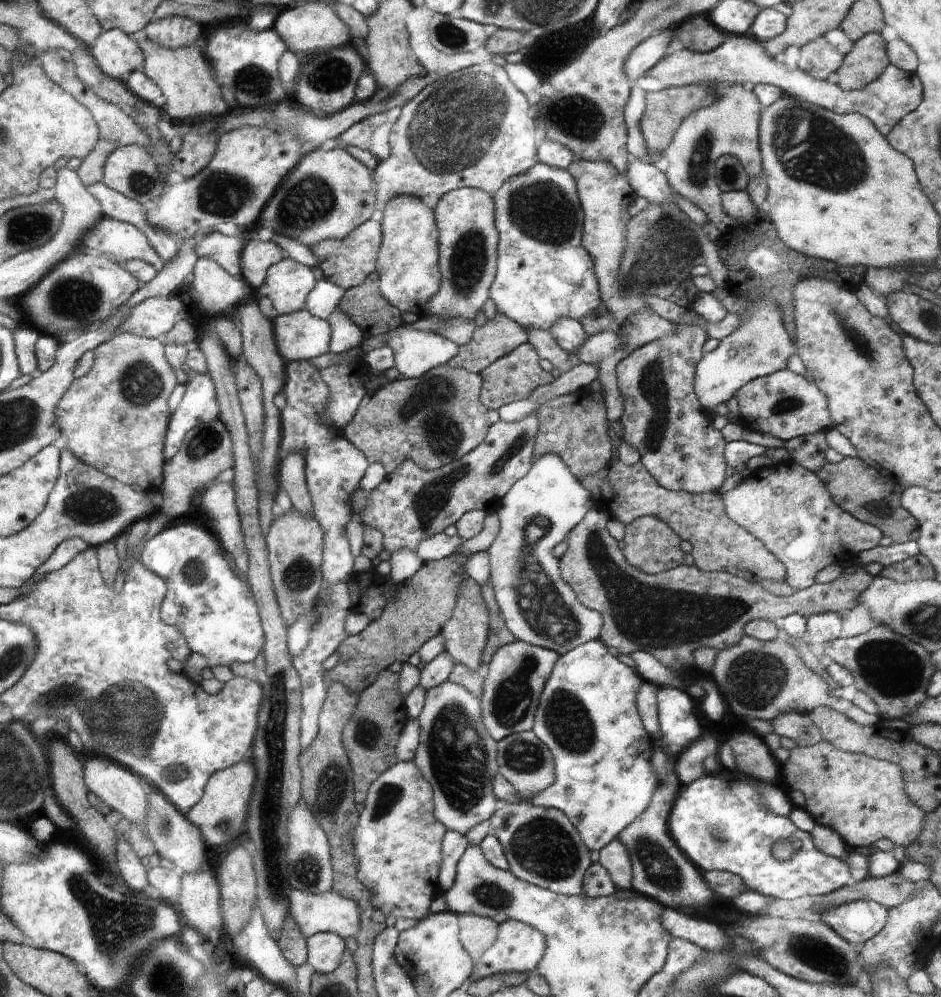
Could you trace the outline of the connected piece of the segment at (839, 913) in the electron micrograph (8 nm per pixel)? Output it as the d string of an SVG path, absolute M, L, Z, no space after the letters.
M858 900L822 910L818 918L848 943L862 944L884 928L888 909L873 901Z

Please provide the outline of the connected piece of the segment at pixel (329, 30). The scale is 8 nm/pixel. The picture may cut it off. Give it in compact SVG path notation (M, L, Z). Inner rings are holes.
M316 1L289 5L287 9L276 18L276 30L283 36L292 52L306 54L340 48L352 42L352 32L348 24L340 18L330 4Z

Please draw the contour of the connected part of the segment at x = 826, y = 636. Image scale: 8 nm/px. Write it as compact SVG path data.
M823 611L807 618L806 638L808 642L825 645L841 637L842 616L835 611Z

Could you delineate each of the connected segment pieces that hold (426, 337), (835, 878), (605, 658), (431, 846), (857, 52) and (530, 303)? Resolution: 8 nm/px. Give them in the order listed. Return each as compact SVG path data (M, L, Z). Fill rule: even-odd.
M403 324L385 334L387 346L394 350L395 367L400 376L415 379L435 366L446 365L459 351L450 339L430 331L418 331Z
M728 770L699 776L682 785L676 794L669 816L670 836L701 872L724 868L736 874L746 884L746 890L766 897L794 900L813 895L820 898L854 884L842 859L820 852L814 846L811 833L798 829L789 816L774 814L767 807L762 790L766 786L746 776L739 779ZM782 839L800 842L798 855L790 861L775 860L772 855L772 845Z
M598 639L574 647L572 650L569 650L567 653L560 656L554 665L550 678L548 678L542 689L532 727L532 731L535 732L535 735L547 745L553 754L556 780L546 791L543 791L540 795L537 795L532 801L530 801L530 804L557 808L562 812L565 812L568 818L572 820L573 825L579 830L579 833L583 838L583 843L587 845L590 851L600 850L616 839L618 834L620 834L620 832L622 832L622 830L624 830L624 828L626 828L628 824L630 824L648 806L653 792L661 782L660 779L656 778L654 768L652 768L651 764L651 756L654 752L654 750L652 750L654 740L644 728L644 725L640 720L635 701L636 692L638 692L638 688L640 688L640 683L643 679L634 668L618 661L618 659L614 655L611 655L609 651L610 649L608 646L602 640Z
M400 761L395 764L394 767L390 767L388 770L384 771L378 779L375 780L374 784L368 792L367 802L362 804L362 809L360 813L360 820L355 828L353 833L353 845L355 846L356 857L359 858L359 870L357 871L357 877L359 882L369 891L373 892L373 904L377 909L380 909L385 913L385 915L394 915L396 919L406 918L414 919L415 921L420 921L427 919L428 912L430 912L430 894L432 898L436 896L436 890L438 890L438 870L440 870L440 862L443 862L443 854L440 854L442 851L443 839L446 837L447 828L442 821L437 819L435 815L435 800L432 784L430 781L423 775L423 772L420 770L419 766L412 761Z
M868 32L854 43L838 68L838 85L844 91L856 91L872 83L891 65L886 41L878 32Z
M534 163L525 173L511 176L502 183L502 186L493 194L495 201L495 227L500 228L500 276L496 276L496 284L492 283L492 302L501 315L517 322L523 329L542 329L550 332L554 323L560 319L586 319L591 312L596 311L603 300L600 300L598 277L594 276L595 262L592 262L591 253L583 244L582 238L582 206L577 192L577 182L568 169L558 168L546 163Z

